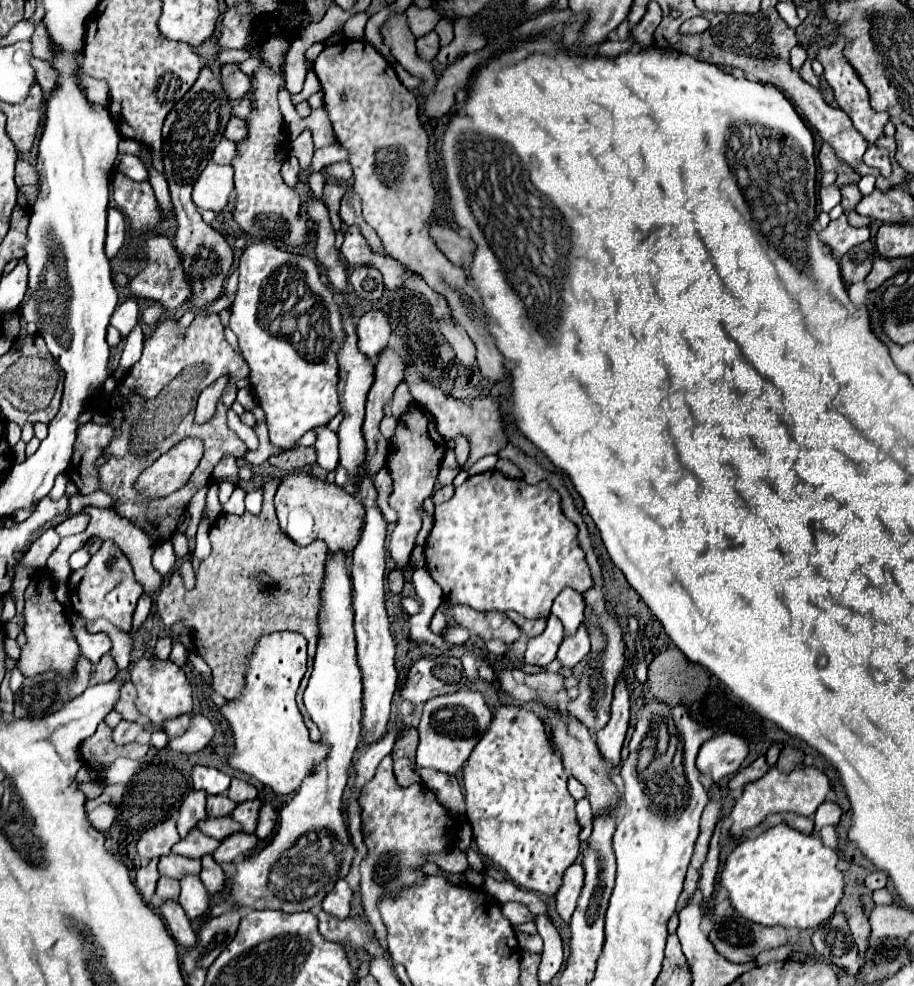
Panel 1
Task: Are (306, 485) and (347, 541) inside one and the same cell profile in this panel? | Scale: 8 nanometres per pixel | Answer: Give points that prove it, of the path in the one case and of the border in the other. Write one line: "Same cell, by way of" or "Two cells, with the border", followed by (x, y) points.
Same cell, by way of (317, 519), (333, 537)

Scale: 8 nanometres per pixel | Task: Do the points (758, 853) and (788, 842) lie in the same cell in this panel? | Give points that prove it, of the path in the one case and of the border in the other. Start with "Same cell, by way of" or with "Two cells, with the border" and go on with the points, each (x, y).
Same cell, by way of (772, 845)

